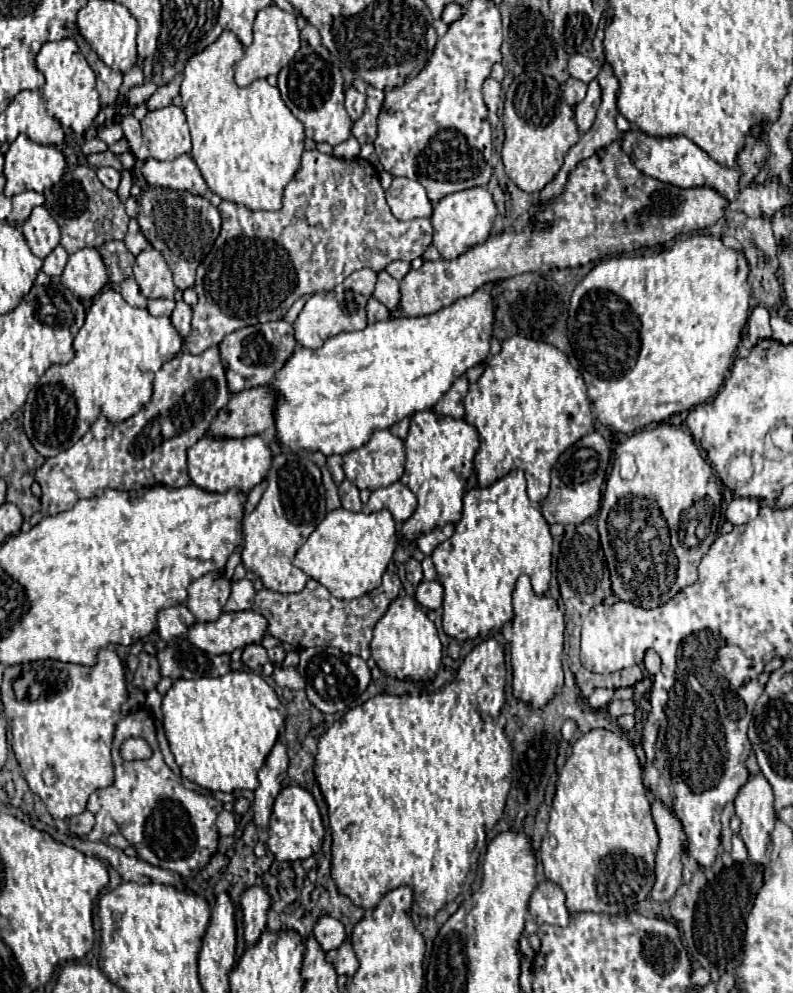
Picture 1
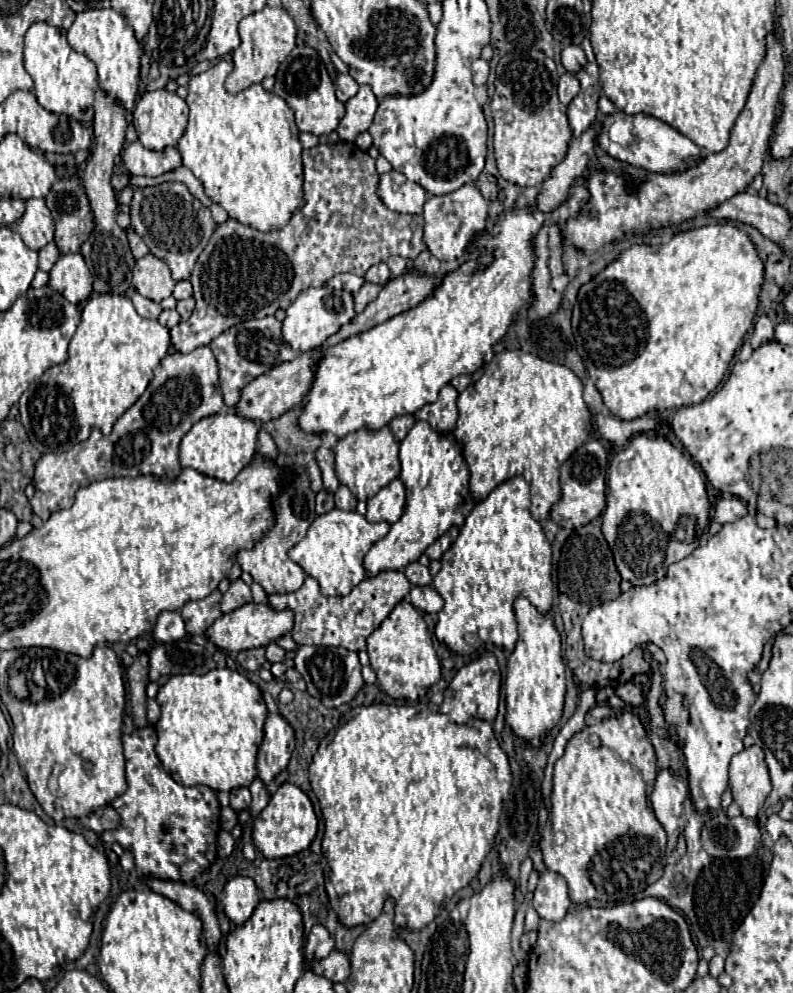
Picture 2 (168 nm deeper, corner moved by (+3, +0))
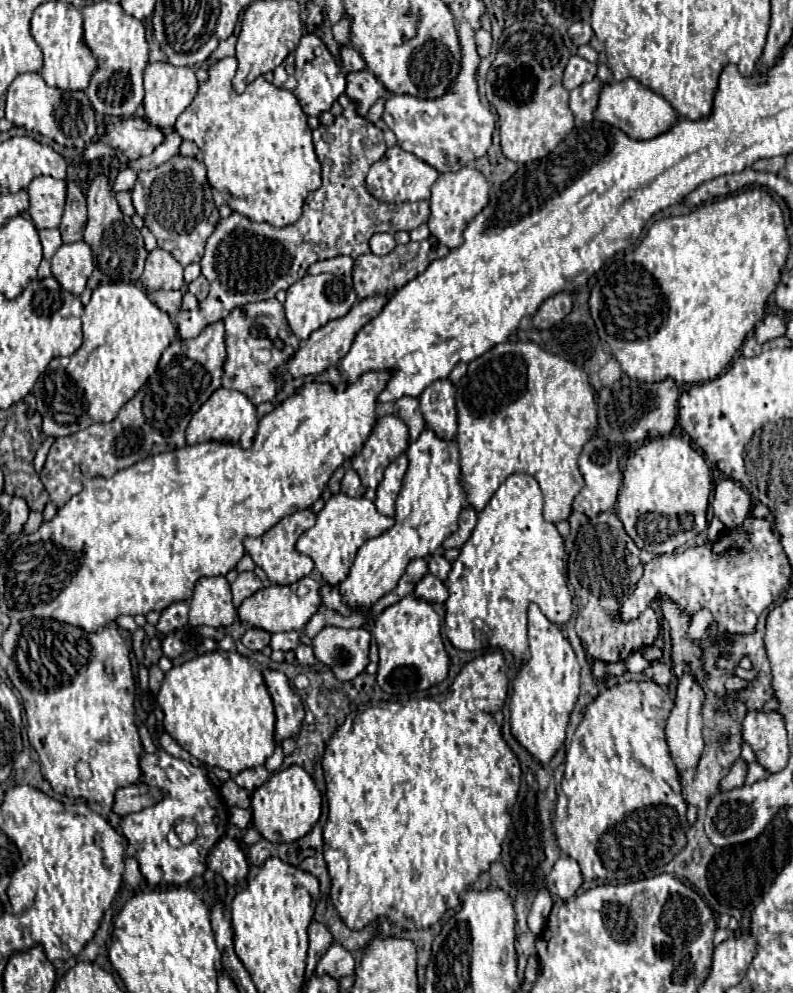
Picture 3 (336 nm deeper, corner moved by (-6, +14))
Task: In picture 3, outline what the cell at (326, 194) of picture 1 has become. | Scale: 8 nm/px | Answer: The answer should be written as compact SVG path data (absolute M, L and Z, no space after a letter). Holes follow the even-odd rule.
M340 95L338 101L344 109L342 115L336 117L332 125L320 125L312 133L316 155L322 163L322 187L308 195L302 219L282 229L268 223L254 223L240 213L232 213L228 219L222 219L208 237L206 251L200 261L202 275L210 281L210 293L198 308L192 311L181 309L174 317L182 339L197 337L210 323L226 319L238 305L270 299L280 289L288 289L292 283L300 281L306 275L306 269L316 261L338 255L358 257L368 253L368 241L374 233L384 231L394 235L400 229L412 231L426 223L430 215L428 201L392 205L380 203L368 195L364 183L368 167L384 155L386 143L382 131L358 113L348 95ZM218 233L226 233L222 241L218 241Z

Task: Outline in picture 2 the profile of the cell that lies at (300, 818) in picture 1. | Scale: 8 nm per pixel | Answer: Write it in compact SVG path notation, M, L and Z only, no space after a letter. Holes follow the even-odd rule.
M283 783L269 799L267 807L257 815L253 825L253 843L267 859L279 859L305 851L317 835L317 815L309 797L295 785Z

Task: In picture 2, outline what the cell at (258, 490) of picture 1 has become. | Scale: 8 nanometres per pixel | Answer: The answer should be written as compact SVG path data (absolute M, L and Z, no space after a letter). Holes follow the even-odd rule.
M267 431L259 433L257 453L263 455L265 459L269 459L269 461L273 461L273 457L277 457L277 447L275 447L275 443L273 443L273 439L271 439L271 435Z

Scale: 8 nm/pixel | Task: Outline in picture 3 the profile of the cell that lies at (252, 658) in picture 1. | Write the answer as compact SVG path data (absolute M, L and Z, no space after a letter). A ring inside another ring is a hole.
M250 627L244 637L242 637L242 643L252 649L252 651L262 651L268 643L270 643L270 633L264 631L264 629L256 629L256 627Z

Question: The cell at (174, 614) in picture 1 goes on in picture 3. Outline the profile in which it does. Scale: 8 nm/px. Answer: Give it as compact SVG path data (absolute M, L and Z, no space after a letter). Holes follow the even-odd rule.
M172 603L168 609L162 611L156 629L166 635L176 629L182 629L186 623L188 623L188 603Z

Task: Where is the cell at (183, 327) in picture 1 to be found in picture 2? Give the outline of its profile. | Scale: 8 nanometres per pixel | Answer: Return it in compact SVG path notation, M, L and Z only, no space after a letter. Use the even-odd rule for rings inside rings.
M189 297L185 301L177 301L177 313L181 315L181 321L187 321L191 317L191 311L195 307L195 299Z

